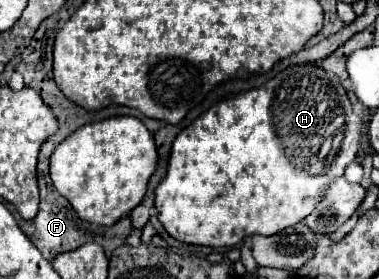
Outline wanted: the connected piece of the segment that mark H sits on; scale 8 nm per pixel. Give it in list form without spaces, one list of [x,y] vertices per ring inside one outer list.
[[[291,65],[285,71],[277,73],[271,79],[271,89],[267,85],[231,95],[213,107],[209,107],[201,117],[197,117],[189,127],[185,127],[173,141],[171,155],[169,155],[169,165],[167,165],[167,175],[165,179],[157,185],[155,189],[155,207],[157,207],[157,217],[167,229],[167,233],[179,241],[185,241],[189,245],[207,245],[207,247],[231,247],[241,243],[249,235],[275,235],[283,231],[289,225],[299,223],[303,217],[307,217],[315,205],[323,199],[325,187],[333,177],[343,175],[345,167],[355,159],[357,149],[359,149],[359,139],[361,139],[361,127],[359,127],[361,117],[353,113],[353,107],[347,99],[347,93],[341,85],[341,79],[317,65]]]

